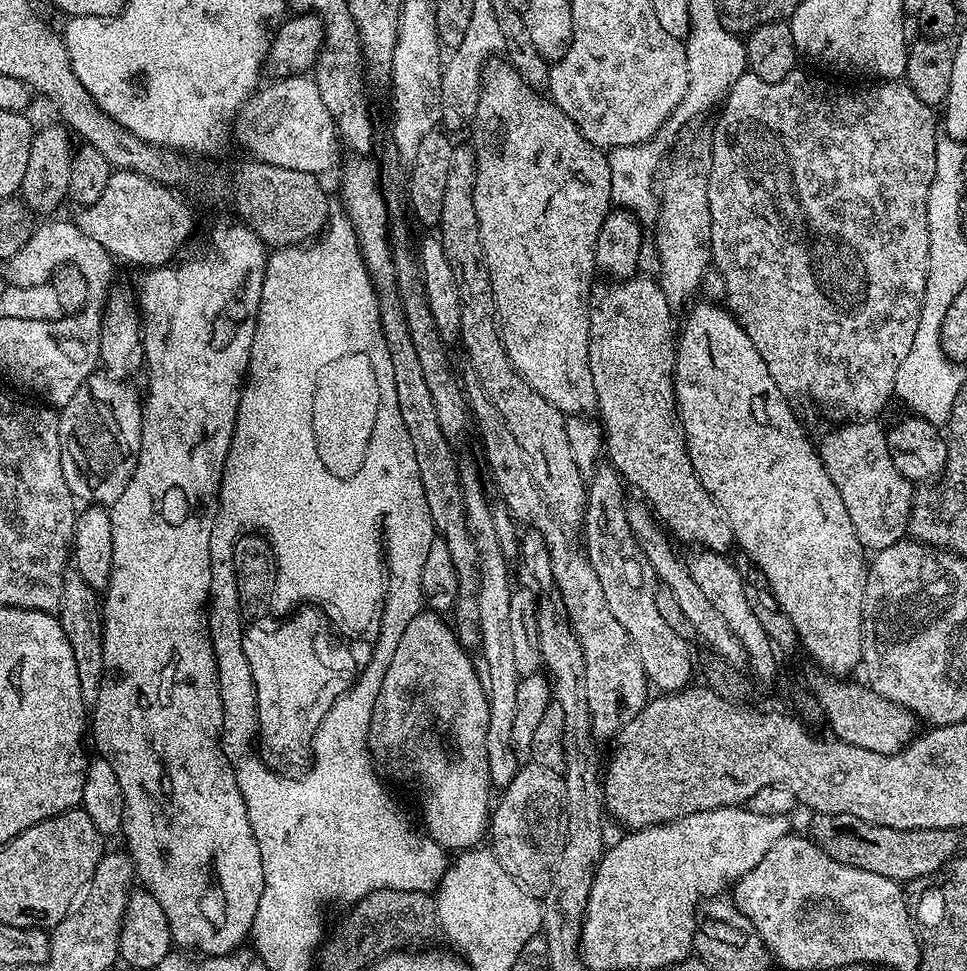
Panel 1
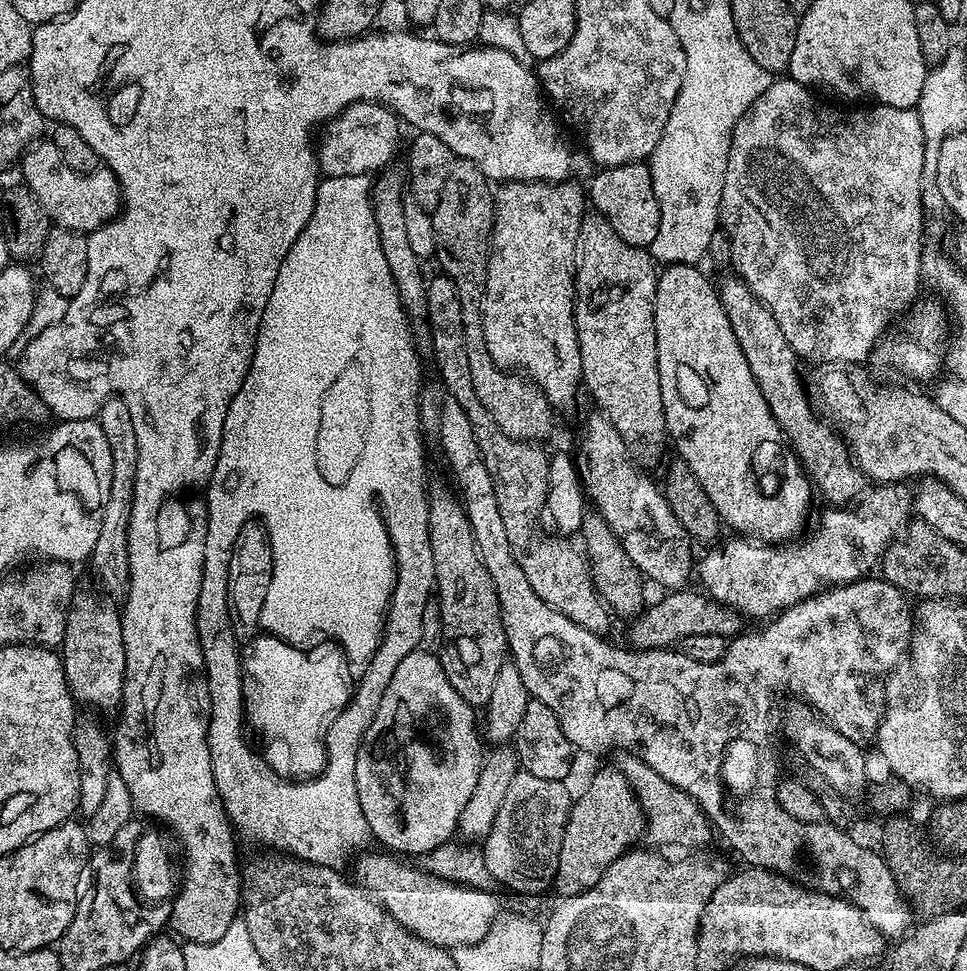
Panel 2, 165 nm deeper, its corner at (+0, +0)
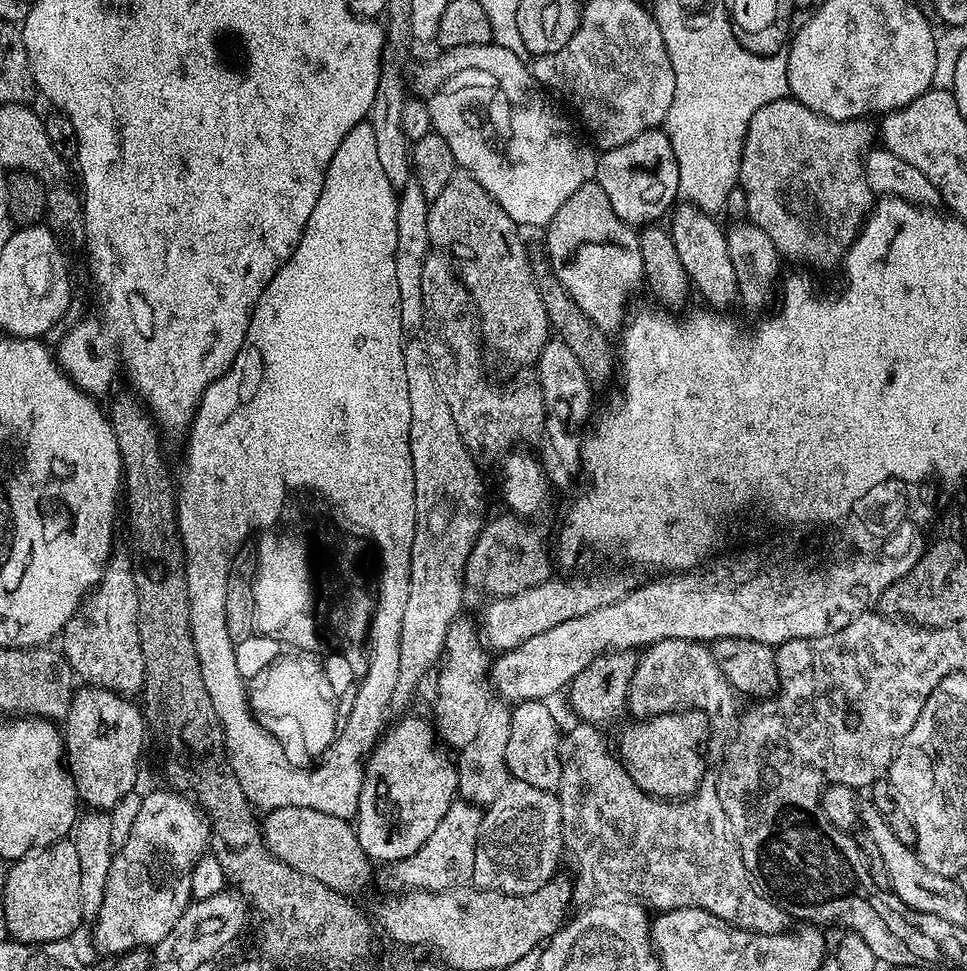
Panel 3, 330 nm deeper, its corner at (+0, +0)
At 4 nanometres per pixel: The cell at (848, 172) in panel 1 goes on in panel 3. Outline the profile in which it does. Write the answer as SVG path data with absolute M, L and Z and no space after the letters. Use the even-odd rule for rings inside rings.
M791 98L762 106L748 123L738 188L741 193L744 191L747 219L770 237L781 257L788 259L789 256L800 263L797 265L809 269L839 269L843 265L845 255L862 231L874 203L872 187L864 177L864 153L874 144L874 128L868 124L871 123L864 118L831 120Z

